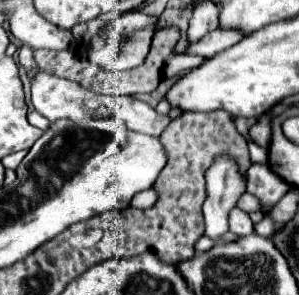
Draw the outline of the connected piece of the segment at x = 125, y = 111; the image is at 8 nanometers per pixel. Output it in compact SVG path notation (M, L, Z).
M119 96L115 114L119 114L119 118L123 120L129 118L129 122L133 122L133 130L147 132L153 136L161 136L165 126L171 122L169 116L159 114L155 108L133 96Z

